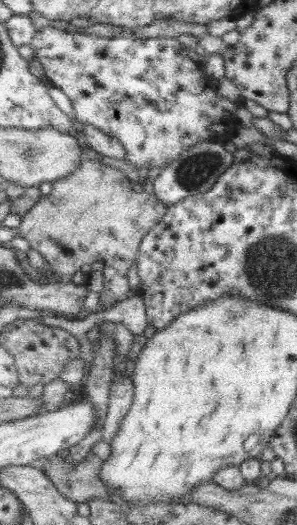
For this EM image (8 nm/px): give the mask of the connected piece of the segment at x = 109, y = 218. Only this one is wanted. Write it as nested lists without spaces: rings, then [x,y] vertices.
[[[82,160],[80,167],[68,177],[52,183],[53,189],[21,218],[19,236],[28,242],[28,247],[38,251],[46,260],[49,269],[58,276],[73,276],[81,266],[103,262],[103,284],[113,294],[116,302],[129,299],[132,287],[128,271],[135,262],[139,263],[139,250],[151,229],[164,219],[170,205],[161,202],[155,193],[135,192],[125,172],[107,166],[100,160]]]

